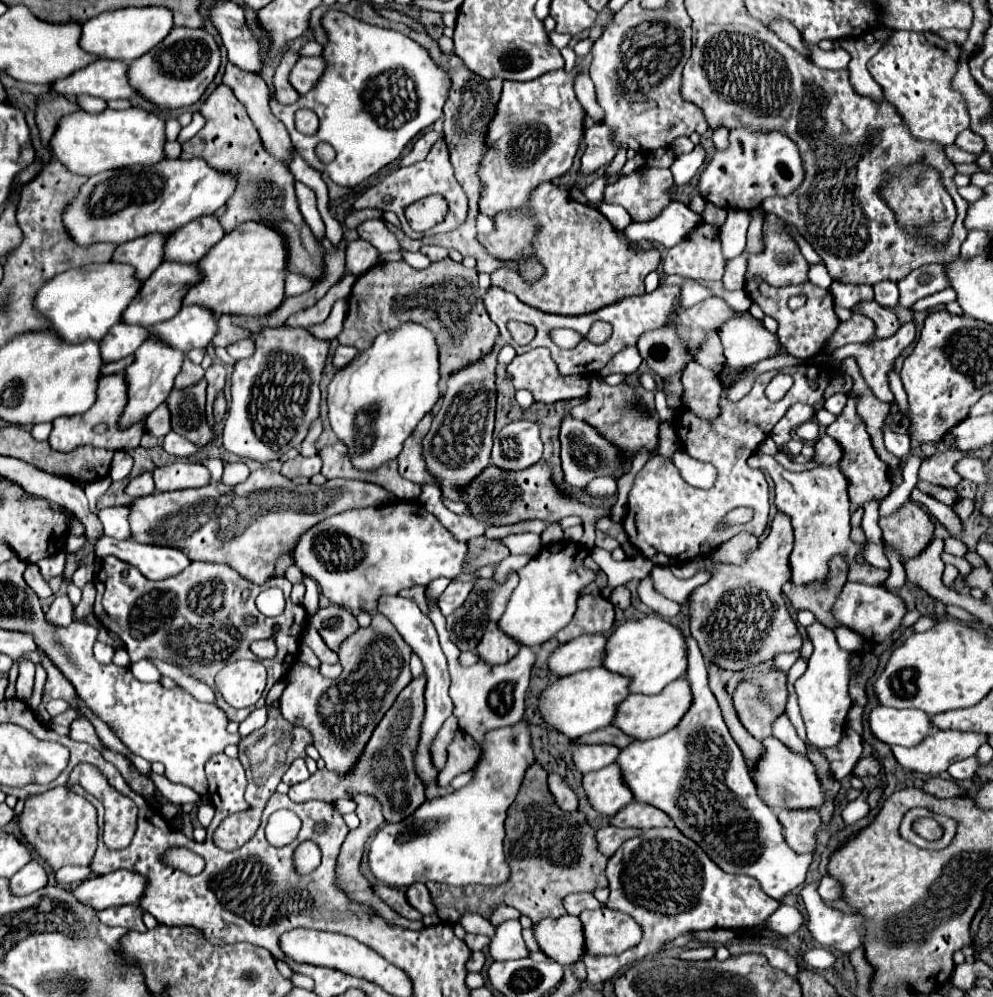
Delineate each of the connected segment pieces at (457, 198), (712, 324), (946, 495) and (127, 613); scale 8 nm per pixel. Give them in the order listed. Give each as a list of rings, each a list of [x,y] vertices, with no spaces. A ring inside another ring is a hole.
[[[437,141],[437,143],[433,145],[431,153],[427,155],[427,159],[423,159],[423,161],[411,165],[411,167],[401,167],[401,169],[393,171],[393,173],[387,175],[381,183],[369,187],[369,189],[355,201],[353,207],[355,207],[355,209],[381,207],[383,211],[395,211],[395,213],[399,215],[399,219],[401,219],[401,225],[403,225],[405,235],[409,235],[411,239],[421,239],[421,237],[427,237],[427,235],[447,233],[447,231],[457,229],[457,227],[465,221],[465,217],[467,217],[467,195],[463,193],[461,185],[457,183],[457,179],[455,179],[455,175],[453,175],[453,165],[451,165],[451,161],[449,161],[449,147],[447,147],[447,143],[445,143],[445,141]],[[433,193],[439,193],[439,195],[443,195],[443,197],[447,199],[448,211],[447,215],[445,215],[445,221],[443,221],[439,227],[435,227],[435,229],[431,229],[431,231],[427,231],[427,233],[415,233],[415,231],[409,227],[409,223],[407,223],[403,211],[405,211],[405,207],[411,205],[415,199],[423,199],[423,197],[433,195]],[[387,195],[391,197],[389,203],[383,201]]]
[[[709,297],[697,303],[695,307],[681,311],[677,319],[677,327],[681,337],[689,341],[691,347],[699,345],[703,341],[703,331],[717,329],[725,319],[733,317],[735,311],[719,297]]]
[[[923,481],[917,483],[917,489],[923,491],[923,493],[927,493],[927,495],[931,495],[933,499],[937,499],[941,503],[947,503],[947,505],[953,505],[955,503],[955,497],[957,497],[957,493],[953,489],[945,489],[945,487],[923,483]]]
[[[105,557],[103,567],[95,575],[93,583],[97,587],[95,617],[101,621],[101,625],[105,625],[109,631],[113,631],[121,637],[131,661],[153,659],[153,657],[163,659],[167,663],[173,663],[177,667],[191,671],[193,677],[197,677],[201,683],[207,683],[211,689],[215,689],[213,679],[219,673],[219,669],[223,669],[223,665],[233,663],[237,659],[247,659],[247,643],[251,649],[251,643],[257,641],[257,639],[251,639],[249,631],[247,631],[249,629],[249,625],[245,621],[245,617],[249,617],[247,601],[245,603],[241,601],[241,591],[249,589],[249,595],[259,595],[265,587],[247,585],[245,581],[241,581],[241,577],[235,571],[231,571],[223,565],[209,565],[209,563],[195,561],[177,577],[163,579],[163,581],[149,581],[135,567],[119,561],[117,557]],[[223,575],[225,575],[225,583],[229,583],[229,587],[231,587],[225,591],[225,595],[223,595]],[[223,619],[229,627],[229,633],[233,633],[233,635],[223,635]]]

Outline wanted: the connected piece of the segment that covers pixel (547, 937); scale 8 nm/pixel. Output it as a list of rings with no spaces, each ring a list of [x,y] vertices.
[[[573,915],[541,919],[537,925],[533,925],[533,935],[541,951],[563,967],[575,963],[583,955],[581,921]]]

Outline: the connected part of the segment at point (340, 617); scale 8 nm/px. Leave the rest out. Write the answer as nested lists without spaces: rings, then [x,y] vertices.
[[[337,605],[319,609],[311,617],[311,625],[319,631],[319,635],[327,643],[327,647],[335,653],[341,649],[341,643],[359,629],[355,615]]]

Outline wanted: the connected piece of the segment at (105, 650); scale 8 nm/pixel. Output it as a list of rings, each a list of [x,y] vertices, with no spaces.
[[[95,643],[95,659],[97,659],[99,663],[111,663],[113,653],[115,653],[115,649],[113,649],[111,645],[105,645],[105,643]]]

